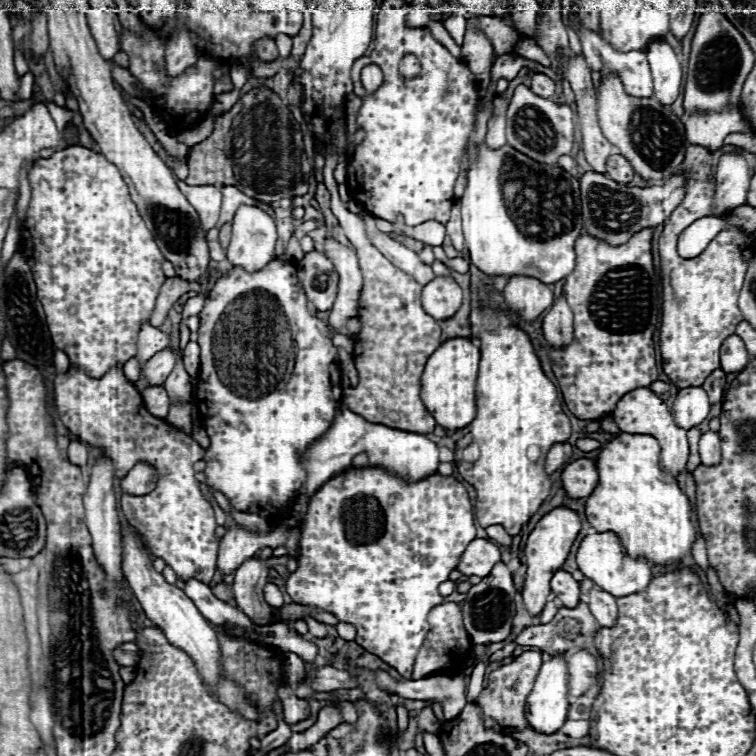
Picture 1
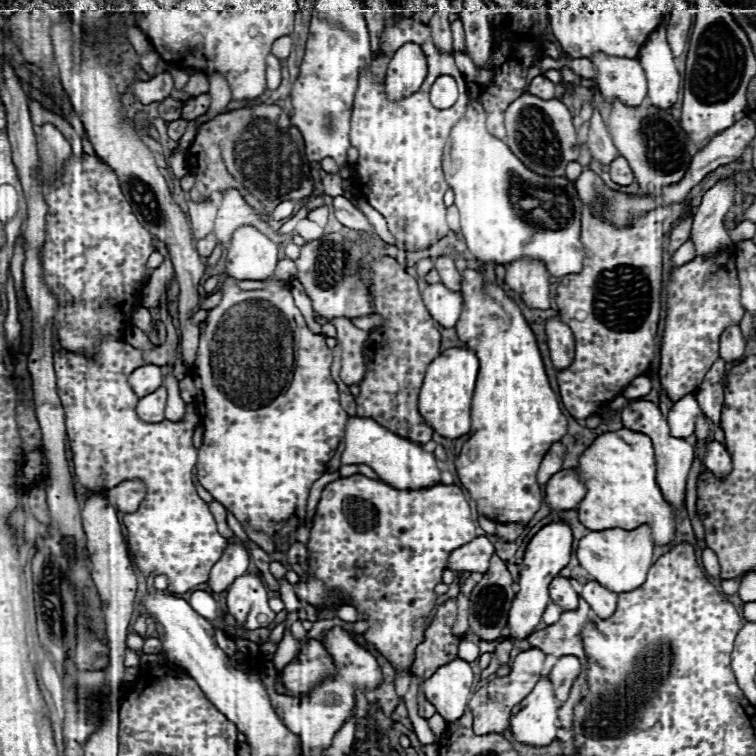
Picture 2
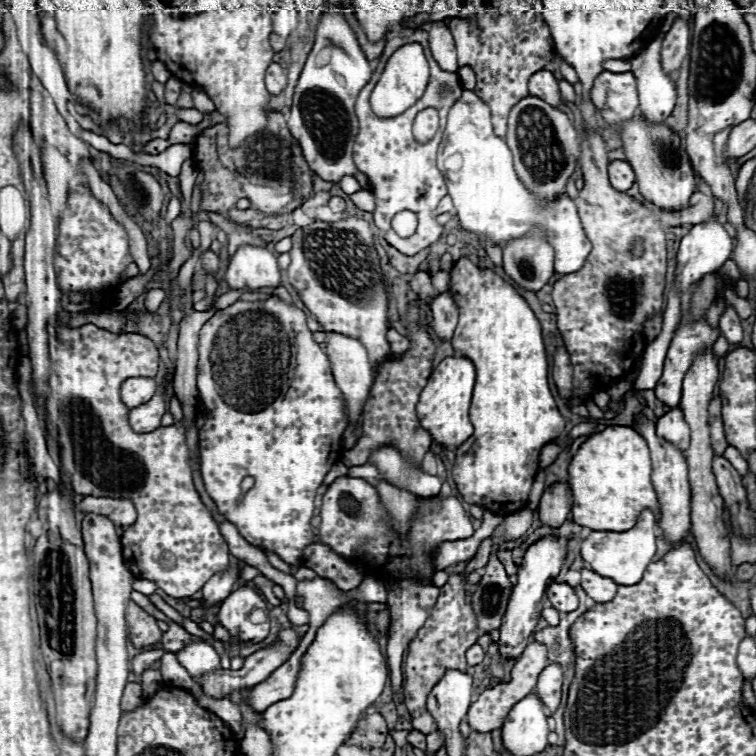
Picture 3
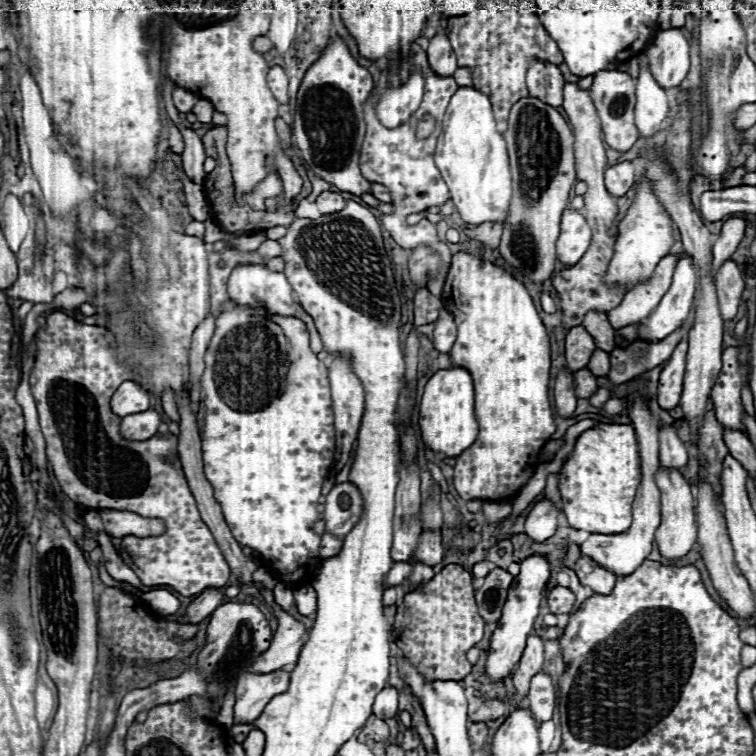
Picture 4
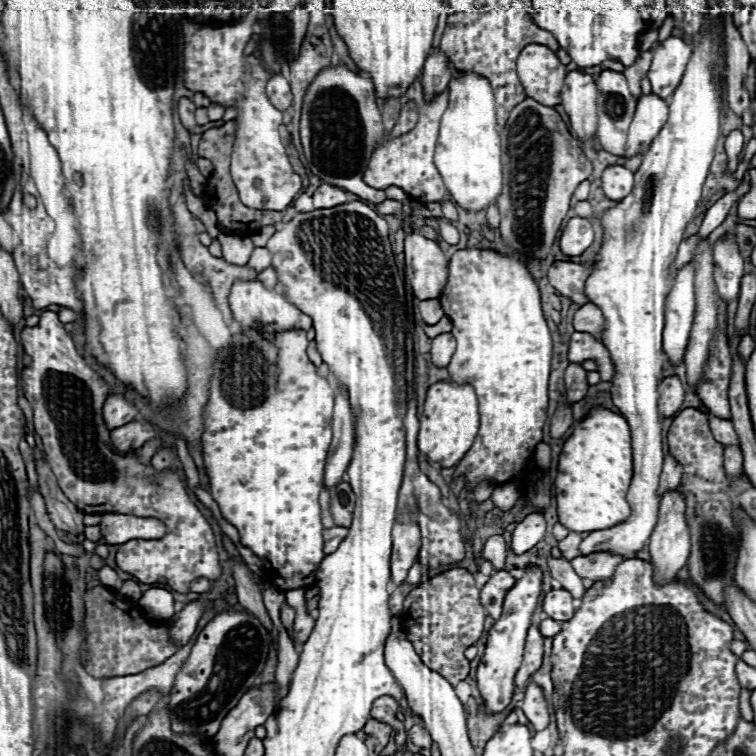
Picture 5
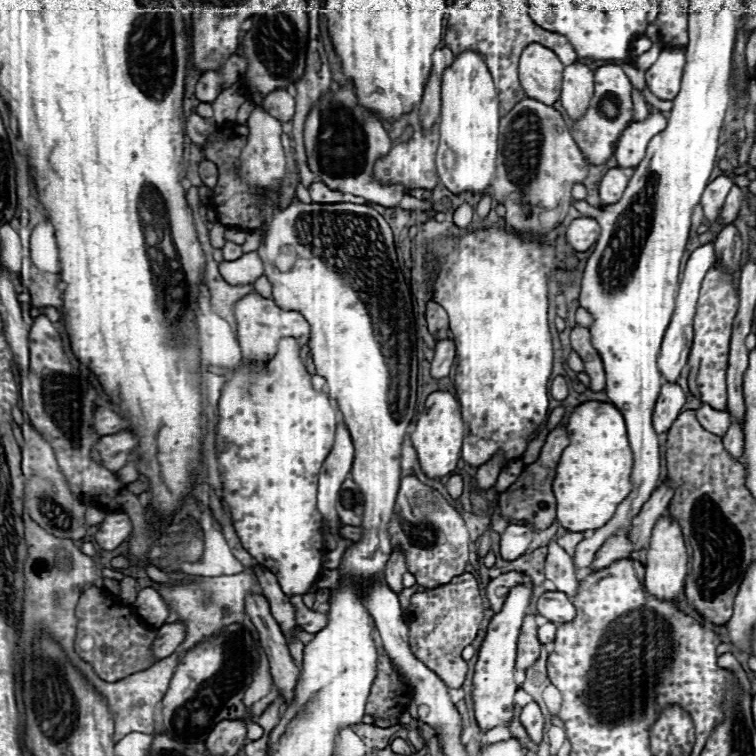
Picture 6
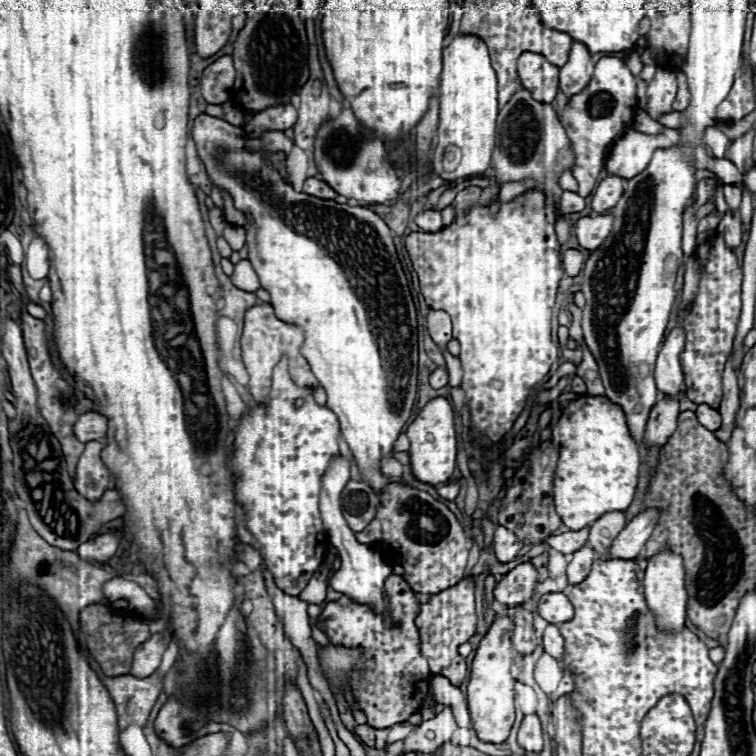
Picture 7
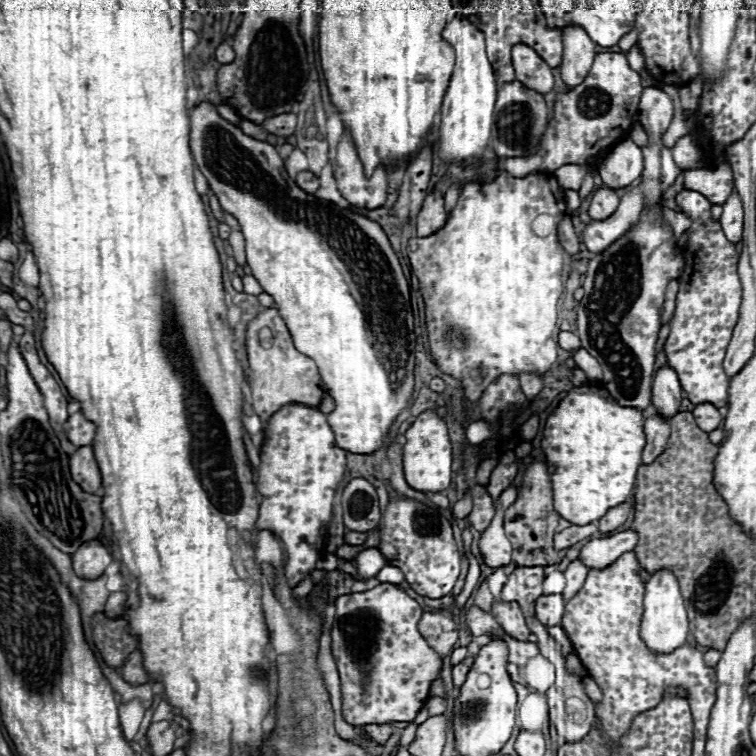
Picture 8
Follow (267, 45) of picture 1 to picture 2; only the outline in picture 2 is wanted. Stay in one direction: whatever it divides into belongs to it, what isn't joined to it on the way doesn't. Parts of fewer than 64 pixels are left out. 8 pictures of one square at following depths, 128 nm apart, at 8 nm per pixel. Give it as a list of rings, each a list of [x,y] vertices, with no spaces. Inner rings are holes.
[[[270,54],[268,56],[268,68],[266,68],[266,82],[268,82],[268,90],[276,90],[278,86],[280,86],[280,60],[274,56],[274,54]]]

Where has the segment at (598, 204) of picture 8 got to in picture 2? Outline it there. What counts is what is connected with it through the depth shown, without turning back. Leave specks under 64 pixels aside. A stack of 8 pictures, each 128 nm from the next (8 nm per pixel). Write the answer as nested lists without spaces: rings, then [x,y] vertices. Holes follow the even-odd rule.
[[[624,158],[612,160],[610,166],[608,166],[608,170],[610,170],[612,180],[614,180],[616,184],[620,184],[620,186],[630,186],[630,184],[634,182],[632,170],[630,170],[630,166],[628,166],[628,162],[626,162]]]

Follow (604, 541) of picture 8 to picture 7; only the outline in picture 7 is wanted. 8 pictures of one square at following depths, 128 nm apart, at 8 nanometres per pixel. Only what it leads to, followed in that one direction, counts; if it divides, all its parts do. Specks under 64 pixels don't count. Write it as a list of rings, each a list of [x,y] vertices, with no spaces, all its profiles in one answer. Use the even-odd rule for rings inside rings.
[[[654,508],[634,516],[626,524],[626,528],[618,534],[618,538],[614,538],[608,558],[624,558],[624,560],[636,558],[646,540],[650,538],[656,520],[658,520],[658,510]]]

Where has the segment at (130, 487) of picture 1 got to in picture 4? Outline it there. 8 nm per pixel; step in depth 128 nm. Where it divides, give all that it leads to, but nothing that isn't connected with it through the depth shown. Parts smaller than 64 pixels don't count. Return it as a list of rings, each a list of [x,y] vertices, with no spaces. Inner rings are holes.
[[[104,508],[100,510],[104,530],[112,538],[124,538],[124,536],[136,536],[136,538],[146,538],[146,536],[160,536],[166,532],[166,524],[158,522],[158,518],[142,518],[134,512],[120,512],[120,510],[110,510]]]

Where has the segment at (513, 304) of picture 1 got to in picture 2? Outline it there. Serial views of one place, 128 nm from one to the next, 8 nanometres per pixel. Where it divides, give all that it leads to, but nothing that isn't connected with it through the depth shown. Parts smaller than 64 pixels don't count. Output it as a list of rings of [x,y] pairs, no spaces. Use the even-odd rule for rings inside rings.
[[[518,258],[506,264],[506,284],[522,296],[522,300],[540,310],[550,308],[550,274],[542,260]]]

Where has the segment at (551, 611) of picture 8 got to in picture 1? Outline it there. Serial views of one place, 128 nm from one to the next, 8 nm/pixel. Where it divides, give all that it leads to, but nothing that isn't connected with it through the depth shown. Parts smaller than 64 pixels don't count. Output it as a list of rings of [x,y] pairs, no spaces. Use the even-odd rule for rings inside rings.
[[[558,570],[550,582],[550,588],[552,588],[554,596],[562,602],[562,606],[576,606],[578,604],[580,588],[570,572]]]

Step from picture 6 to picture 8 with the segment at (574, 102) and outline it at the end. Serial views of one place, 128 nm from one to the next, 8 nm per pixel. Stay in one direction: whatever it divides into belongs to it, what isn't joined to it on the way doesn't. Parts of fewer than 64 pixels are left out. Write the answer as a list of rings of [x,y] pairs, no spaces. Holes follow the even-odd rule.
[[[566,26],[560,30],[564,44],[560,64],[562,80],[568,84],[568,88],[574,88],[588,76],[588,70],[592,68],[592,60],[596,56],[596,44],[590,42],[590,38],[586,38],[586,32],[580,26]]]

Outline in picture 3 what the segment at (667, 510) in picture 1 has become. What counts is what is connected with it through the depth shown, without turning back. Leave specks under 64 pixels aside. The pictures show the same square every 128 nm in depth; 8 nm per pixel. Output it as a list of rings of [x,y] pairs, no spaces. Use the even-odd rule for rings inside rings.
[[[608,426],[602,432],[592,434],[576,452],[568,466],[568,488],[572,492],[572,508],[570,516],[572,522],[590,528],[590,530],[602,530],[602,532],[624,532],[630,530],[640,512],[644,508],[650,508],[658,512],[658,498],[650,482],[652,464],[650,464],[650,452],[646,446],[646,440],[630,426]]]

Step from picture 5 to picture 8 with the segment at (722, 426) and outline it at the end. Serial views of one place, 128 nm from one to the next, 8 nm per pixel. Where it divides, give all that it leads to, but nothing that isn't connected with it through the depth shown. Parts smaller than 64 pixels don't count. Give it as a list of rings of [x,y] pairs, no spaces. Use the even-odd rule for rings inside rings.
[[[704,402],[704,404],[696,404],[694,408],[694,418],[696,418],[696,424],[704,430],[704,432],[710,432],[710,430],[716,430],[722,422],[722,414],[720,410],[710,404],[710,402]]]

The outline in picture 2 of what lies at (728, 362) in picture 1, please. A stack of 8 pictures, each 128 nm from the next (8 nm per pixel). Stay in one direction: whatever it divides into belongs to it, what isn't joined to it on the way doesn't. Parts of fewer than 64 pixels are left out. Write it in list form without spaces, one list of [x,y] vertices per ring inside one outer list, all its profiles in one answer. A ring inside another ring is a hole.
[[[738,324],[726,326],[726,330],[720,336],[720,356],[726,362],[738,362],[744,356],[744,346],[746,346],[746,340],[740,332],[740,326]]]

